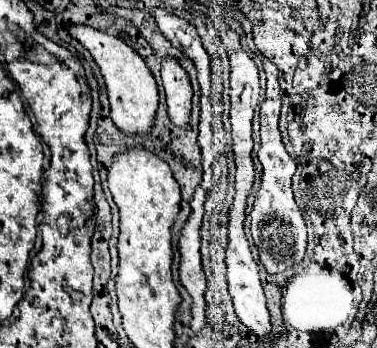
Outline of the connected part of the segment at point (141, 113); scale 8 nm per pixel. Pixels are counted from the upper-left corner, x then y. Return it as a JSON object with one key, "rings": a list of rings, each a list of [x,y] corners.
{"rings":[[[71,24],[67,28],[67,32],[71,38],[75,38],[79,44],[83,44],[89,50],[89,54],[93,56],[93,60],[97,62],[97,66],[103,74],[105,86],[107,86],[111,118],[117,124],[117,128],[127,134],[149,132],[153,126],[153,120],[155,120],[155,112],[157,112],[157,82],[155,82],[151,70],[147,68],[147,64],[143,62],[143,58],[117,36],[111,36],[97,28],[91,28],[85,24]]]}

